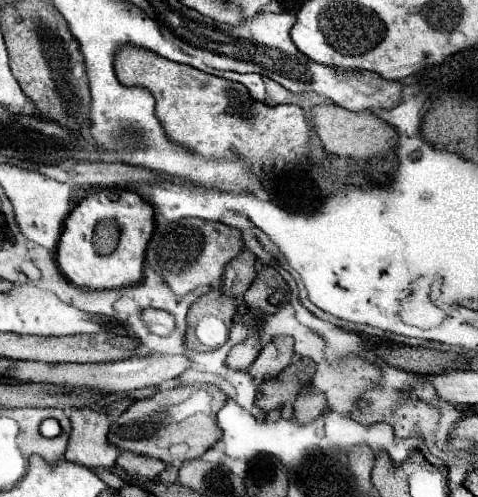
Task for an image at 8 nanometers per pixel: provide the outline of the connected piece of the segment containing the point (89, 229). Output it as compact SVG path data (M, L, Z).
M125 188L93 190L65 220L57 264L65 278L83 288L119 288L141 280L147 242L155 228L155 208Z

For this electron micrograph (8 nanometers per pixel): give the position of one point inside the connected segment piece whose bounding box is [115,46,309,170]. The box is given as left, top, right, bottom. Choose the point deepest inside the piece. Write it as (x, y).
(216, 118)

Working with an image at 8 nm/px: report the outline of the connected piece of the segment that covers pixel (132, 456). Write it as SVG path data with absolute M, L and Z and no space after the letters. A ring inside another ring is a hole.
M121 452L117 458L117 466L123 468L133 478L145 478L145 480L157 480L157 476L165 470L165 462L159 458L135 454L135 452Z

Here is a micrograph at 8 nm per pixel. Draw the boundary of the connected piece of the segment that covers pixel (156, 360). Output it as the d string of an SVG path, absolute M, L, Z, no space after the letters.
M149 354L143 358L127 358L117 362L101 362L101 364L47 364L47 362L15 362L9 372L11 378L21 382L53 382L67 386L85 386L101 392L133 392L145 386L161 386L167 380L179 378L191 360L187 356L165 356L165 354Z

